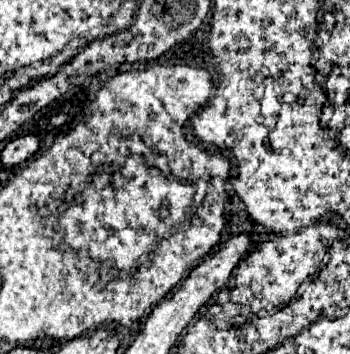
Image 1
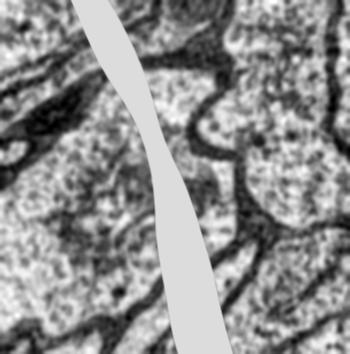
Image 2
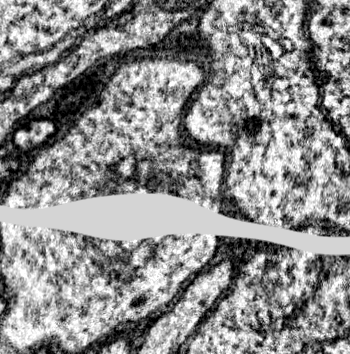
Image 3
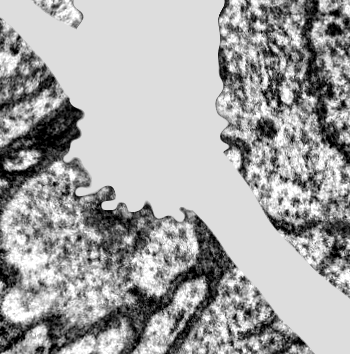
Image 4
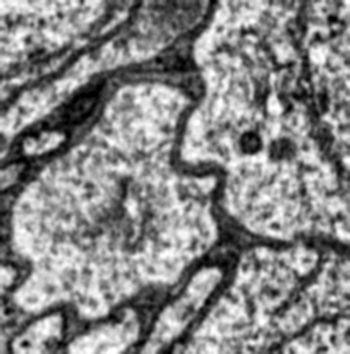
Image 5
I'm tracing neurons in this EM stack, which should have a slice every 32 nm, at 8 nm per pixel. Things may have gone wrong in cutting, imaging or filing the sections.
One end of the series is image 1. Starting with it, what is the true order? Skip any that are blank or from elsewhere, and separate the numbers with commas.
1, 2, 3, 4, 5

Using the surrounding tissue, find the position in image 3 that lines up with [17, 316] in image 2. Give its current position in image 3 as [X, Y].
[33, 339]

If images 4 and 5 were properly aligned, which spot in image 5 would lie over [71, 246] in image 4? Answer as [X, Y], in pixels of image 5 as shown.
[77, 241]

